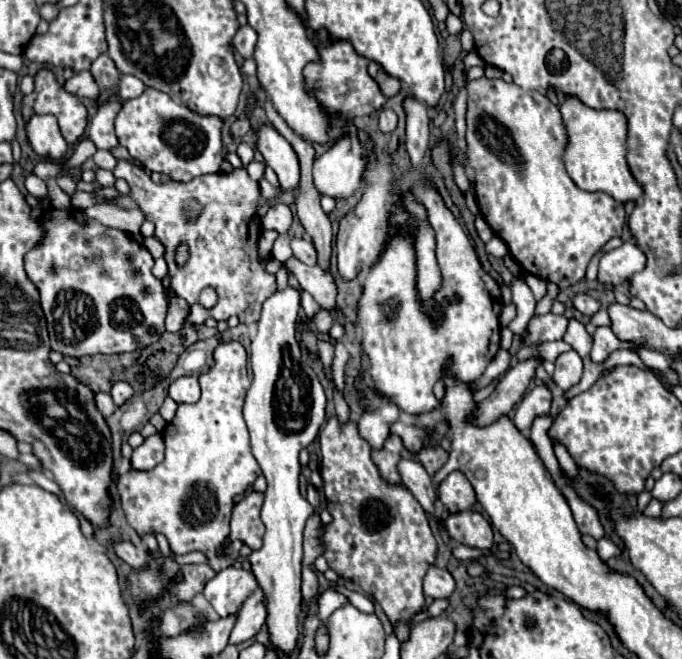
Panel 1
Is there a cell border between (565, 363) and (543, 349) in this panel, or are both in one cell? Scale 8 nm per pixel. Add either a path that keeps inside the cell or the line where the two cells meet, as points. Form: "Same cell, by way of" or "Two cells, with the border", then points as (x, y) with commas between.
Two cells, with the border (555, 363), (556, 358), (558, 358), (560, 354), (569, 352), (571, 349)

